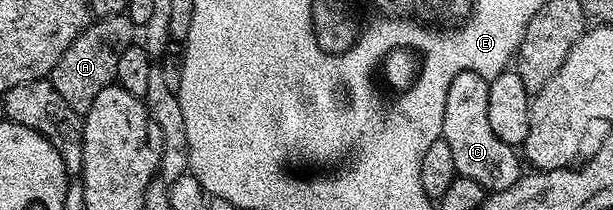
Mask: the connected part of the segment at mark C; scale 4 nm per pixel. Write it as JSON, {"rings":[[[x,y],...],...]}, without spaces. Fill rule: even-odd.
{"rings":[[[464,70],[451,80],[447,88],[447,104],[443,108],[443,128],[441,138],[451,148],[451,157],[455,159],[455,168],[463,178],[475,180],[487,192],[506,190],[519,180],[523,173],[523,162],[514,147],[503,144],[495,136],[487,117],[487,92],[489,79],[473,70]]]}

